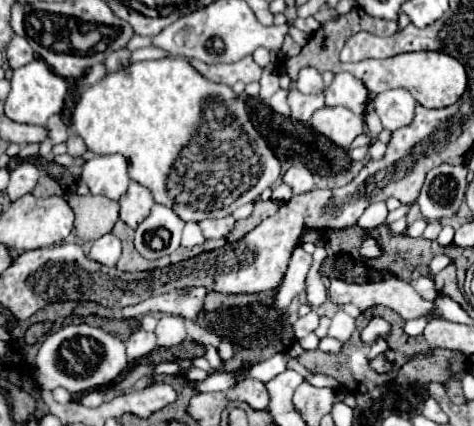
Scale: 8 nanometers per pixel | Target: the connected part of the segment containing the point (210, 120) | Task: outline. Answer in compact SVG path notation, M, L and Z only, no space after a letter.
M126 48L112 52L104 64L108 76L88 86L76 102L72 124L78 136L94 154L122 154L128 160L130 178L146 186L158 204L172 208L184 222L202 222L206 218L226 218L236 208L252 202L282 176L282 164L268 150L264 138L256 134L246 104L226 84L216 84L200 76L184 58L148 60L126 66L130 52Z

